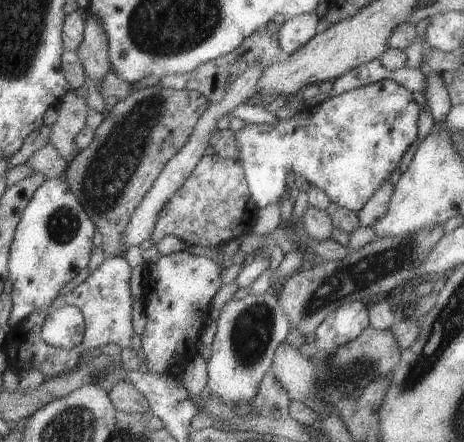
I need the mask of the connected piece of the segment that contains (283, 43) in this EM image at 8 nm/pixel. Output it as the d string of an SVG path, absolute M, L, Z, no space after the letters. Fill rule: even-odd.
M303 13L286 19L275 34L280 50L285 54L293 54L315 34L319 20L315 13Z

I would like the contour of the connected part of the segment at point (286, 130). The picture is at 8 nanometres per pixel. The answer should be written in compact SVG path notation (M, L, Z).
M382 79L330 98L318 99L291 118L277 119L271 124L244 122L241 129L233 132L233 138L237 146L237 161L242 164L256 206L262 209L269 204L281 203L287 196L290 180L300 177L309 186L321 190L330 202L352 212L359 212L373 192L389 180L389 175L398 166L405 150L417 140L417 116L420 108L411 93L391 79Z

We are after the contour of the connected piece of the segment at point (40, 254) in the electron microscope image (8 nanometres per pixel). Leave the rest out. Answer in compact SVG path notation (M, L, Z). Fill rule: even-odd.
M44 180L32 194L17 223L7 258L11 280L10 326L33 311L47 311L59 290L87 266L96 228L64 180Z

